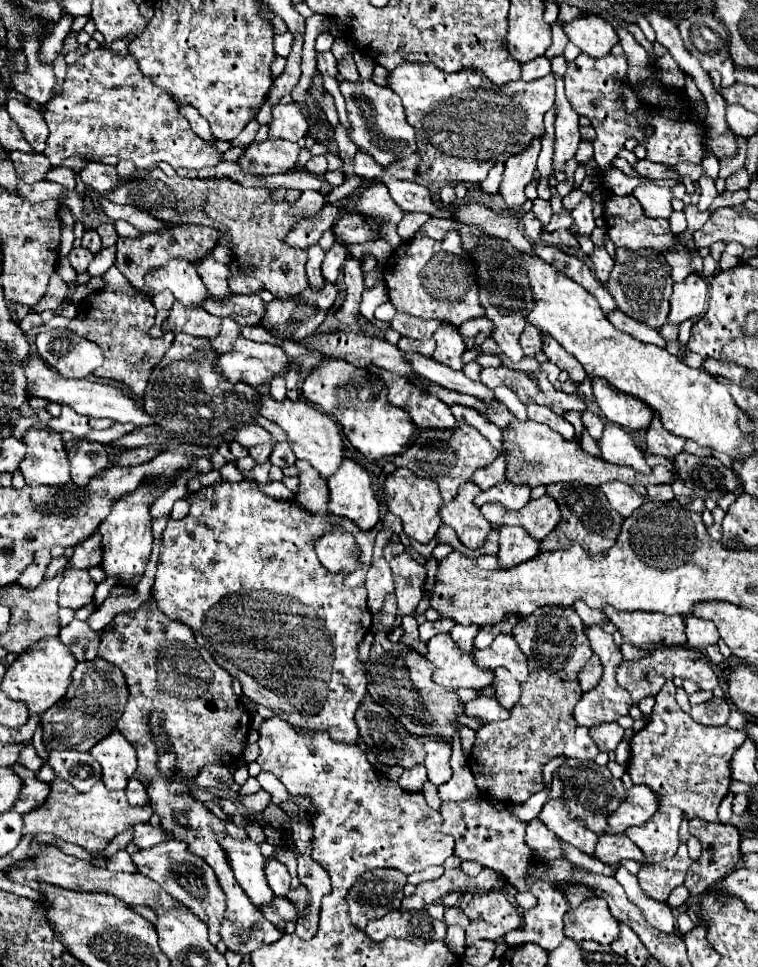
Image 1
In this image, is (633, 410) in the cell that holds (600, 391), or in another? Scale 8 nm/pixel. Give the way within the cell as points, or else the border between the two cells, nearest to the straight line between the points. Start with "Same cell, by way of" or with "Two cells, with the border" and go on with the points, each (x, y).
Same cell, by way of (614, 402)

